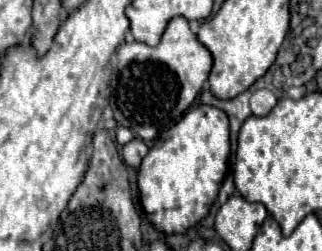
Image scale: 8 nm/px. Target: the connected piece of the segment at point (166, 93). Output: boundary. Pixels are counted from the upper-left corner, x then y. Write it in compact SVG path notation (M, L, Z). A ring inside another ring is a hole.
M174 17L168 23L156 47L138 41L124 43L116 53L116 77L110 79L110 107L114 119L144 141L156 139L160 131L172 127L172 123L176 123L192 105L208 79L210 69L212 55L192 33L188 19L184 17Z

